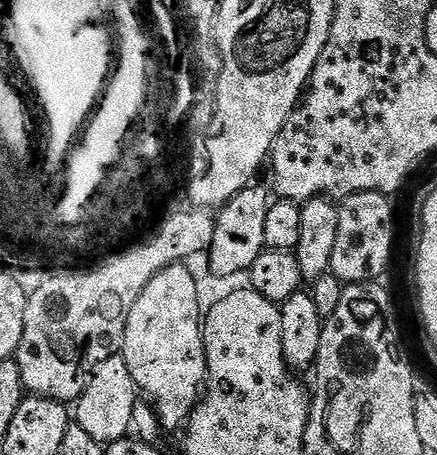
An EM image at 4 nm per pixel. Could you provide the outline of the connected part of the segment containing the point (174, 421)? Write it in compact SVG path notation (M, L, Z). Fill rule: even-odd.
M183 262L172 263L156 274L142 289L130 317L126 321L126 333L122 354L134 377L137 388L148 394L150 402L156 406L156 415L168 431L179 432L192 416L192 410L202 398L202 388L208 377L204 353L204 328L202 326L202 307L200 311L200 291L192 271Z

